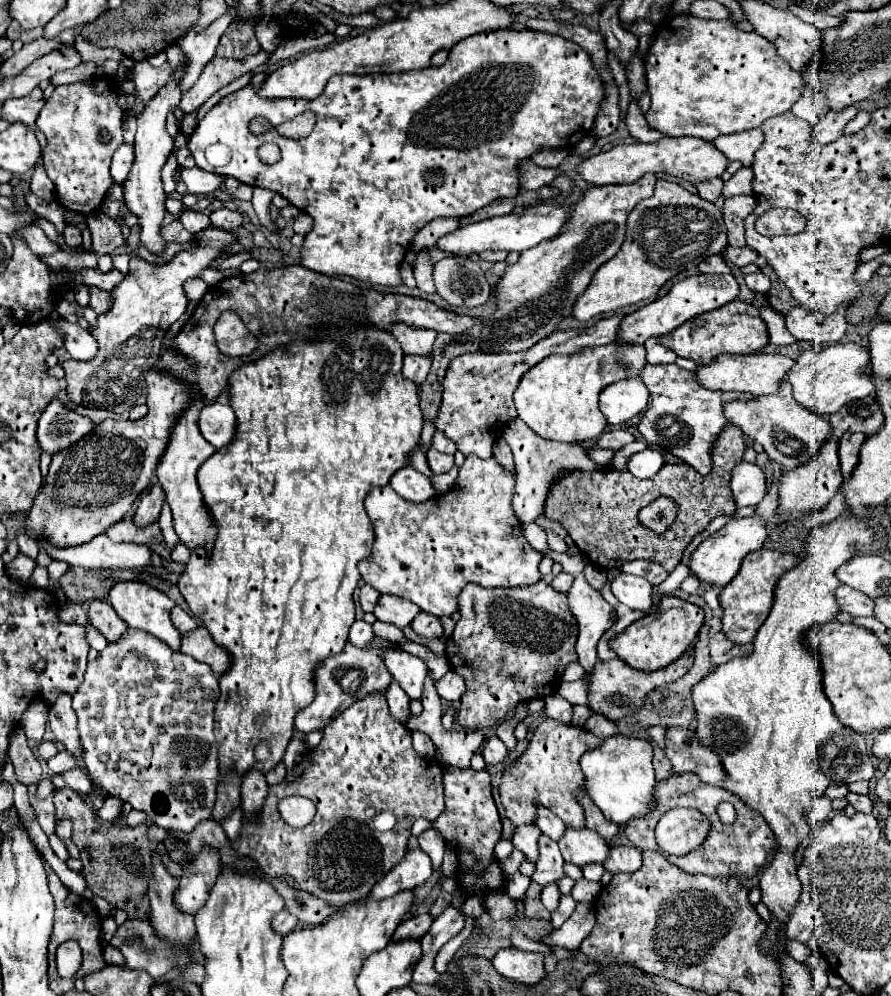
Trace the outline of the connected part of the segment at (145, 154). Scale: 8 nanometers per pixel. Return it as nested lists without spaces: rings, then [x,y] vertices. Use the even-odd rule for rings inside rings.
[[[180,68],[172,76],[172,80],[158,92],[158,96],[154,96],[154,100],[150,100],[146,104],[144,112],[138,114],[138,132],[136,132],[136,142],[134,142],[136,160],[134,160],[132,172],[128,174],[128,178],[124,182],[126,206],[130,208],[132,214],[140,216],[140,228],[142,228],[140,240],[142,240],[142,246],[146,246],[154,254],[164,250],[164,240],[160,236],[160,228],[162,228],[162,220],[164,220],[164,214],[166,214],[166,208],[164,208],[166,194],[164,194],[164,188],[162,188],[160,170],[162,170],[162,166],[166,164],[168,156],[174,150],[174,138],[166,132],[166,116],[168,116],[170,108],[180,102],[182,92],[178,88],[178,80],[182,76],[184,76],[184,68]]]

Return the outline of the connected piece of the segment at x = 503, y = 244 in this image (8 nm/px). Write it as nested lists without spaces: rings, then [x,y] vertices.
[[[536,204],[536,206],[528,206],[524,208],[524,212],[520,214],[508,214],[508,216],[496,216],[496,218],[486,218],[480,222],[472,222],[466,224],[446,236],[442,236],[436,242],[436,248],[442,252],[452,252],[454,256],[472,256],[472,254],[480,254],[484,250],[528,250],[536,244],[540,244],[542,240],[554,238],[558,234],[558,230],[566,224],[570,214],[570,208],[562,208],[562,206],[550,206],[550,204]]]

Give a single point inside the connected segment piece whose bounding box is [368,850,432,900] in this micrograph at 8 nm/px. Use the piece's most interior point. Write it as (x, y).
(415, 868)

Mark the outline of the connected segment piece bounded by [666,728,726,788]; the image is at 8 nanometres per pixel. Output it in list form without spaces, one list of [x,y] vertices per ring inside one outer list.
[[[668,728],[666,730],[666,756],[670,758],[674,772],[694,772],[704,784],[724,788],[726,770],[722,770],[718,754],[700,746],[692,728]]]

